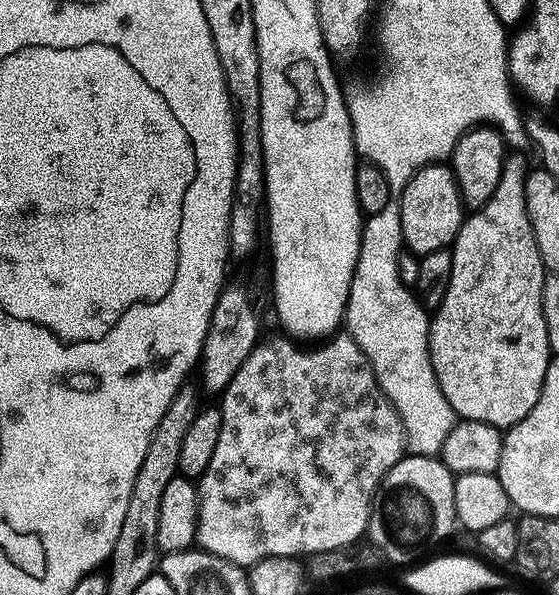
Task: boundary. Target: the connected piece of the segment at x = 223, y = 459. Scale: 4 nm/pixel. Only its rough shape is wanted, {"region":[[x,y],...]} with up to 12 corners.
{"region":[[342,332],[221,395],[197,545],[251,568],[367,537],[406,429]]}

